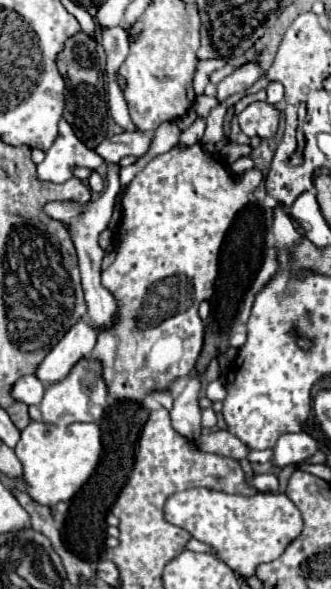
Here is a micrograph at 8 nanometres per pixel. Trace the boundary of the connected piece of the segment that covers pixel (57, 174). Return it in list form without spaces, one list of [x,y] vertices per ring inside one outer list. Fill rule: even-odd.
[[[62,118],[58,124],[56,142],[46,152],[44,162],[38,164],[38,176],[48,182],[64,182],[72,178],[74,166],[96,170],[100,164],[104,164],[104,160],[78,140],[72,126]]]

